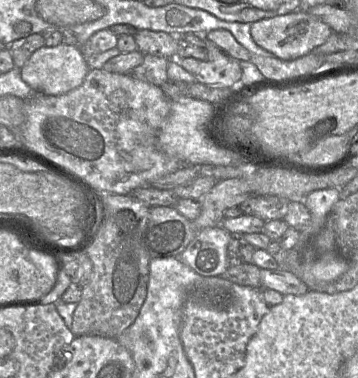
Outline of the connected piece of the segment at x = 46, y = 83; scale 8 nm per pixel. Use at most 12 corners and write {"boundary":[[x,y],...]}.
{"boundary":[[77,46],[37,49],[20,69],[33,93],[63,95],[89,66]]}

